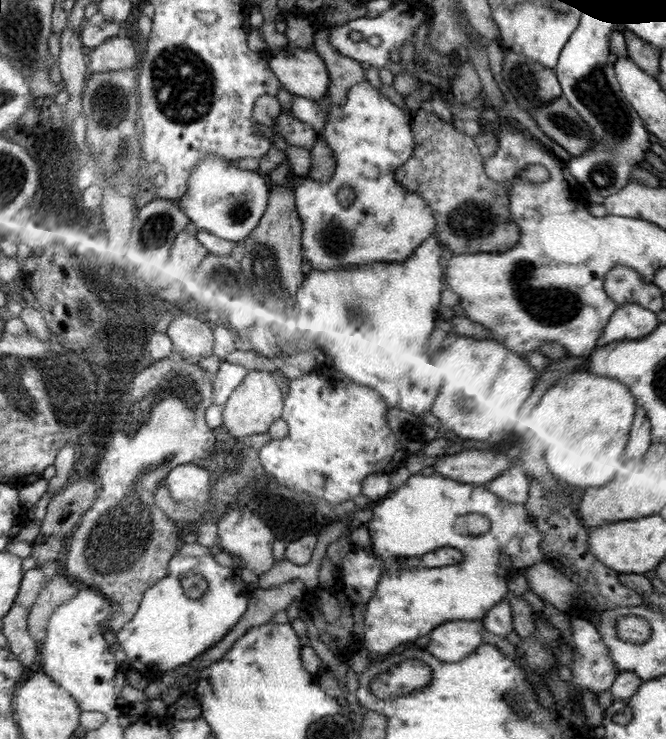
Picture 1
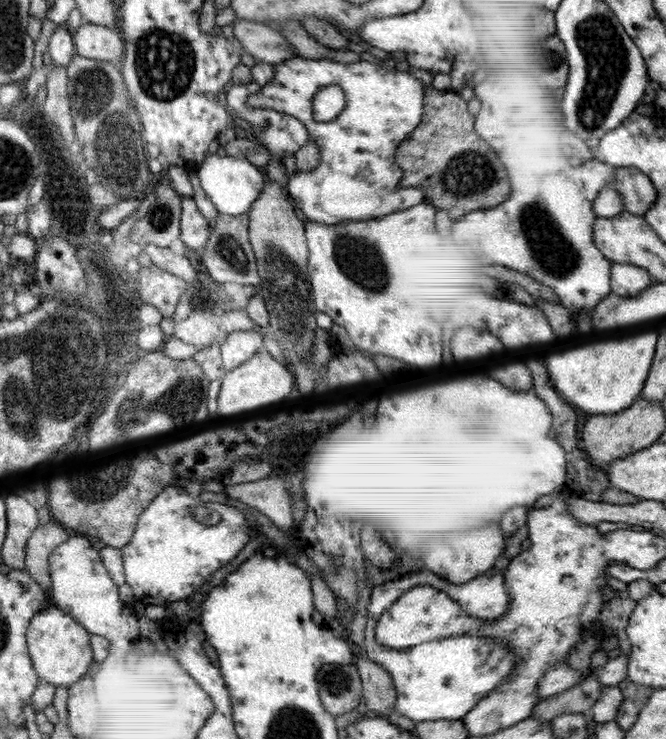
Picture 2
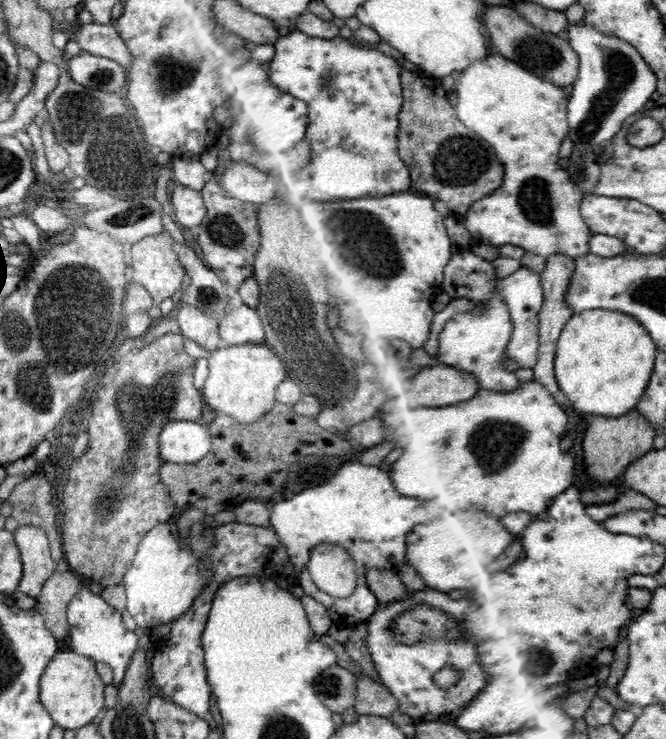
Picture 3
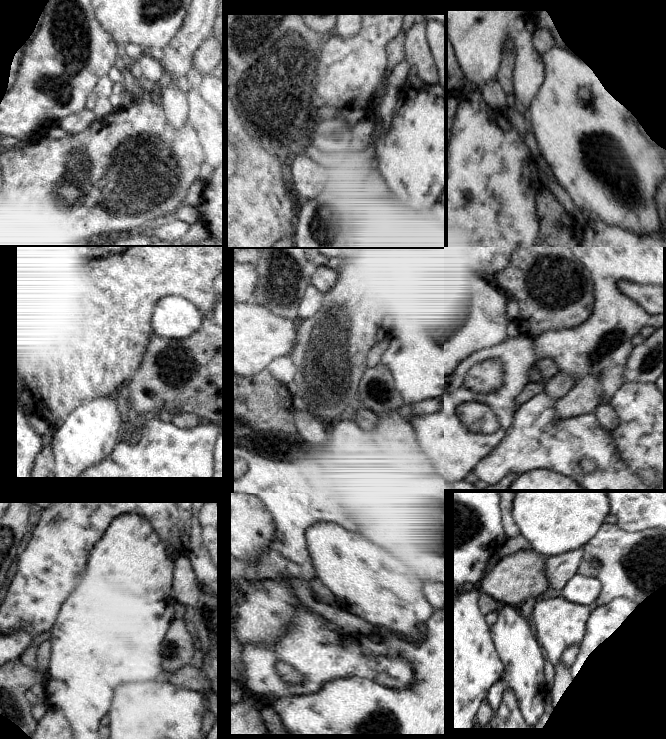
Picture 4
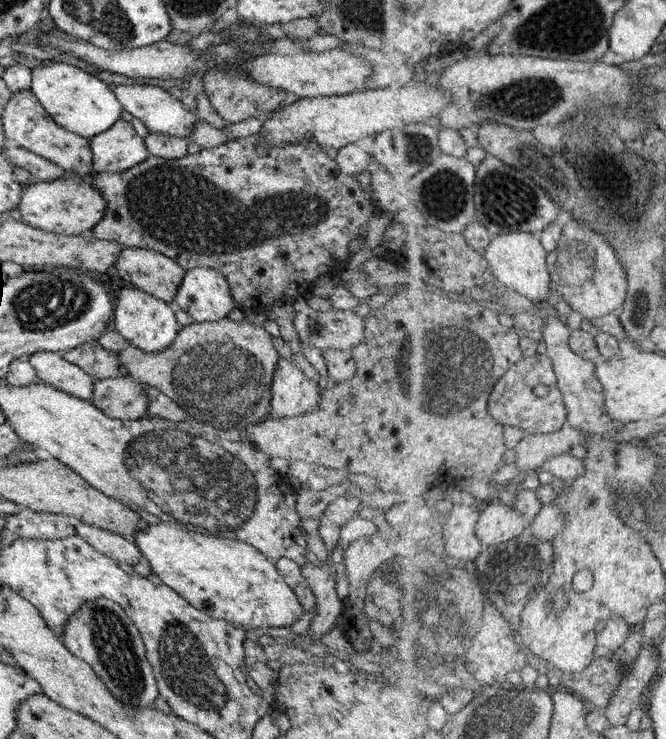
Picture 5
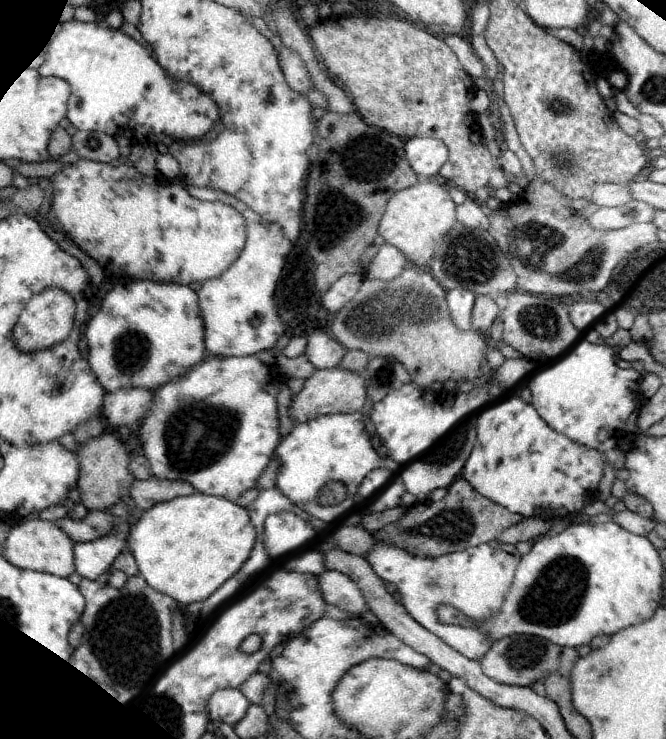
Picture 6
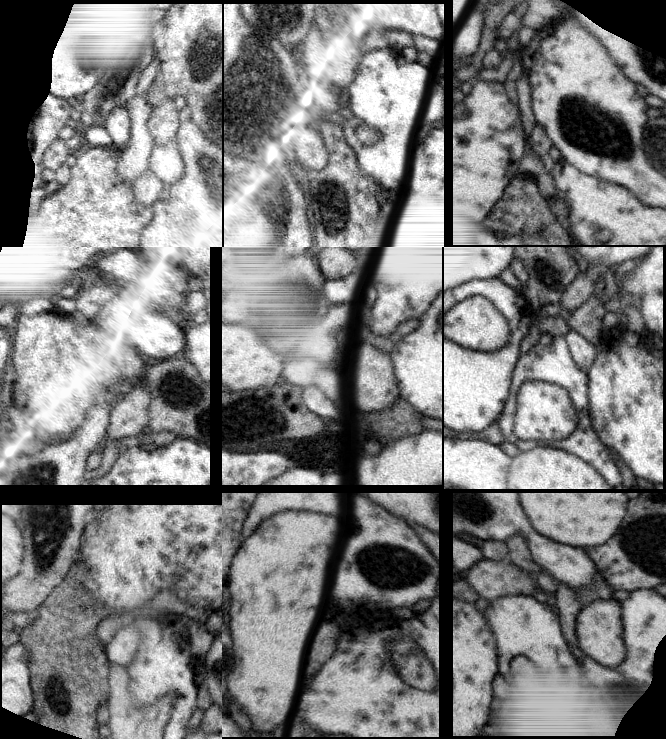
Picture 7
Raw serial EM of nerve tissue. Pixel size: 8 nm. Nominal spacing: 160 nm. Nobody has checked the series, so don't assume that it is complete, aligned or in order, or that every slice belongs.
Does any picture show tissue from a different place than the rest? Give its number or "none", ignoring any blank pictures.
5

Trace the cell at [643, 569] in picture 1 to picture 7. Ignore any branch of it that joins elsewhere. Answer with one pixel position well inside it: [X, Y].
[599, 629]

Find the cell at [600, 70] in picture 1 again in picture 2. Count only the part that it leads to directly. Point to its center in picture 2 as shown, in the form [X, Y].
[605, 73]

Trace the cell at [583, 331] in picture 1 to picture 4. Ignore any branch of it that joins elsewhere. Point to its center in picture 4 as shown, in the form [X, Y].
[612, 247]

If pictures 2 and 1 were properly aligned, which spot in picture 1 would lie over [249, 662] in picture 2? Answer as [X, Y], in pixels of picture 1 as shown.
[241, 733]

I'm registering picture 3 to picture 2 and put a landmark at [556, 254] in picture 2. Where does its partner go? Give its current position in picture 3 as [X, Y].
[546, 232]

